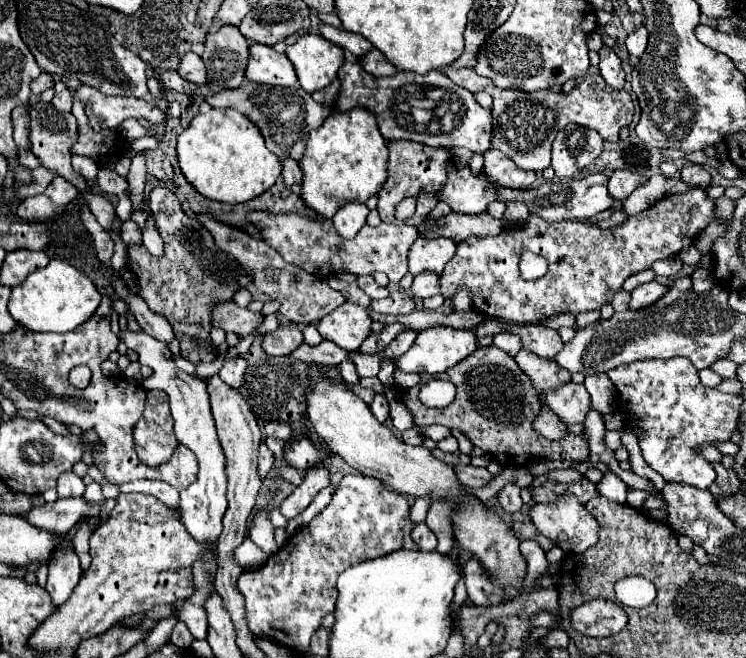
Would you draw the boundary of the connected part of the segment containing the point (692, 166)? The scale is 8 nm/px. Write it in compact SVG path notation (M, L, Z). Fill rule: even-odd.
M684 163L680 169L680 179L694 185L694 187L708 187L710 185L710 173L706 171L704 165L696 163Z

